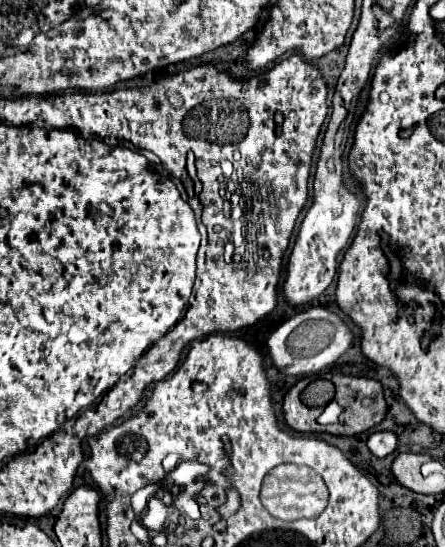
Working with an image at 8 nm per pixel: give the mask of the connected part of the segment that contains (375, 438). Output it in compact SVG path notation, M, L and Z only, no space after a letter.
M377 431L369 437L367 445L375 457L387 457L397 449L397 435L393 431Z

